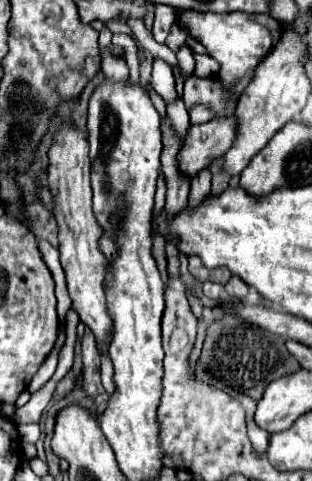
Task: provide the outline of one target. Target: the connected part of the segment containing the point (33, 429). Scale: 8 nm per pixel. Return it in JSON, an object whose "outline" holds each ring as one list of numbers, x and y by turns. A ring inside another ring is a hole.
{"outline":[[38,423,20,424,17,426,21,442,35,444,41,435]]}

